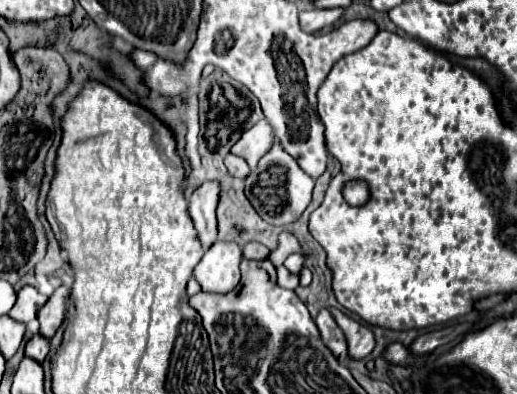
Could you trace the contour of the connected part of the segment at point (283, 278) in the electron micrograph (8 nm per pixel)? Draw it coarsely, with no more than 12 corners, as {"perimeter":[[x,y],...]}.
{"perimeter":[[278,268],[278,286],[296,290],[298,276]]}

